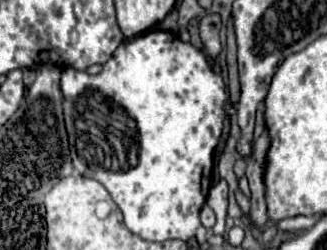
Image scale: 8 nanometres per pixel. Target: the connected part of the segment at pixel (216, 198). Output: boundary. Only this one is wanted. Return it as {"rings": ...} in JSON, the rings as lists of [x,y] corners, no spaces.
{"rings":[[[221,179],[217,185],[211,187],[209,195],[207,195],[207,205],[215,211],[215,217],[217,217],[217,223],[213,227],[213,233],[225,233],[225,219],[227,219],[227,195],[229,195],[229,187],[227,187],[227,181]]]}

